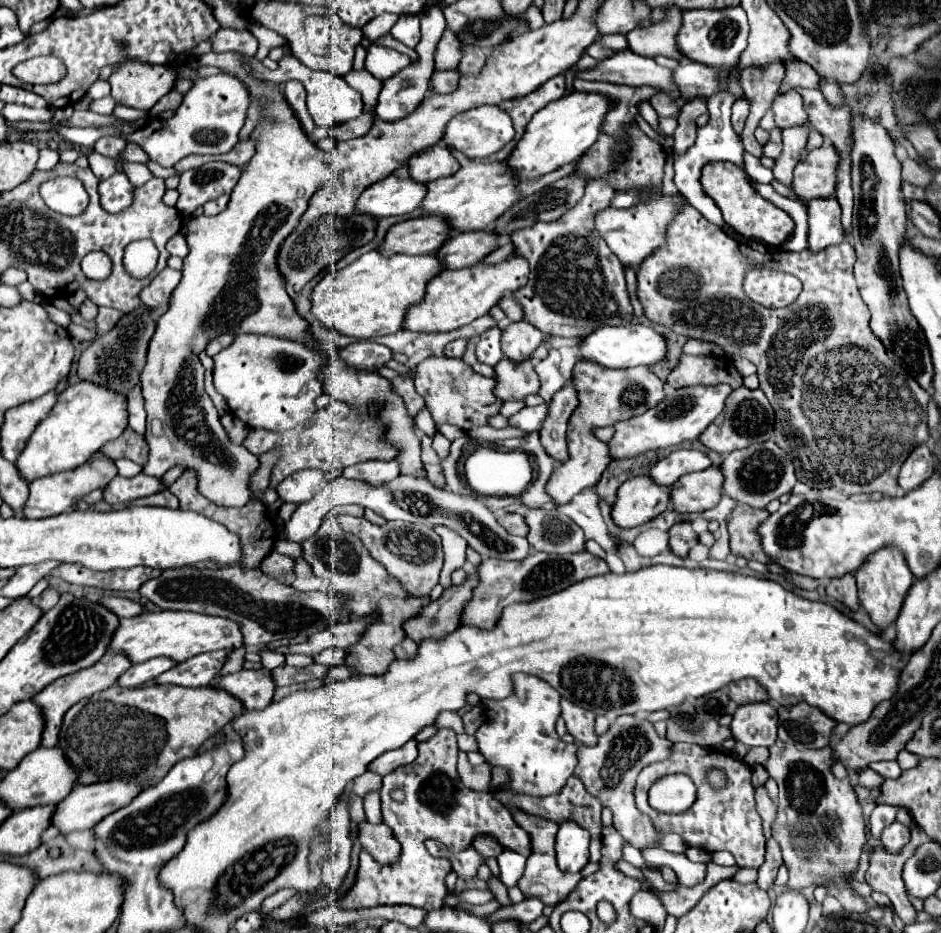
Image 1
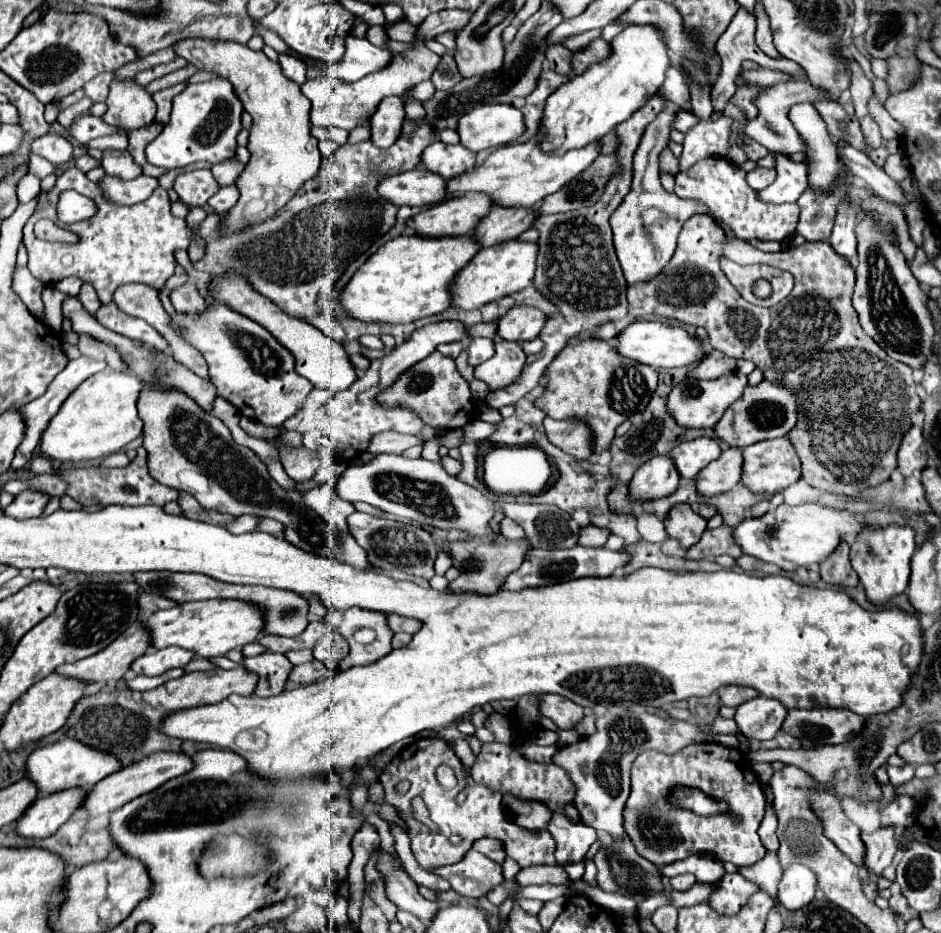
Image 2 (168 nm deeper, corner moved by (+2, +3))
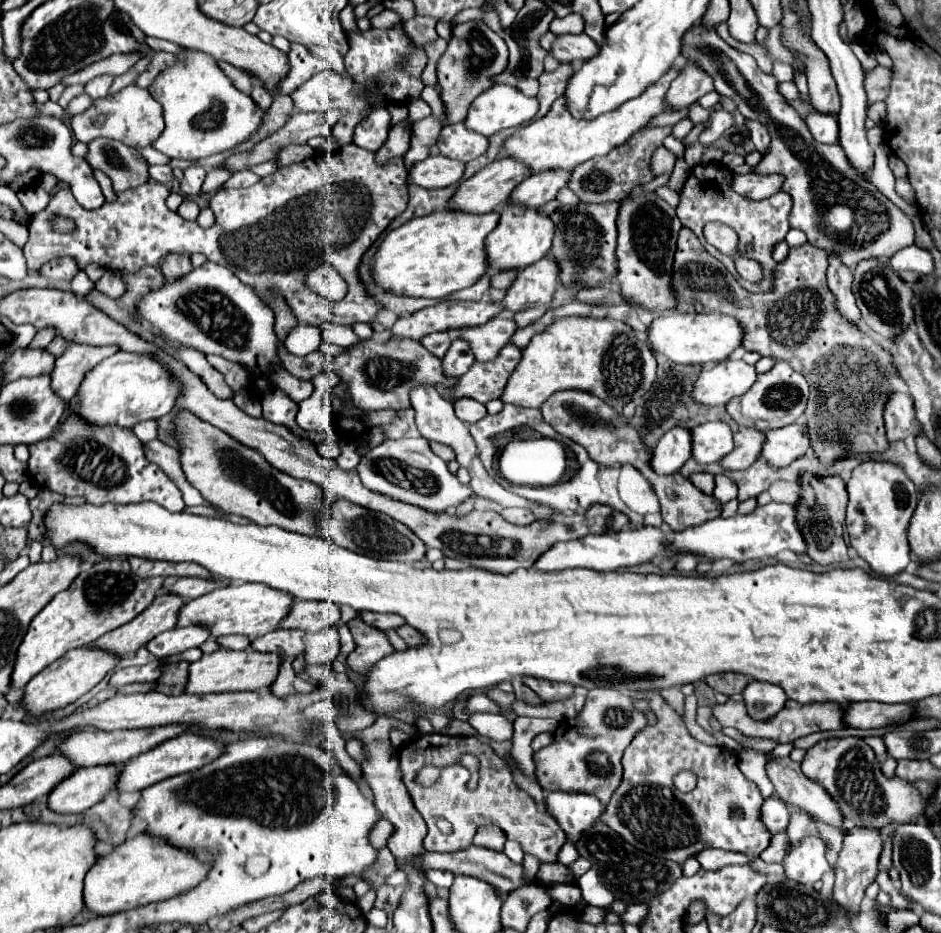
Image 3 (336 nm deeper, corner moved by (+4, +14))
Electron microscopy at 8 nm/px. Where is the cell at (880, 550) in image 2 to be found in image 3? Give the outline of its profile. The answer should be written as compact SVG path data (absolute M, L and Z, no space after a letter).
M863 462L853 470L851 480L847 482L849 506L847 506L847 534L855 552L869 562L871 570L881 576L895 576L905 570L911 562L907 526L913 518L919 492L915 484L889 462Z

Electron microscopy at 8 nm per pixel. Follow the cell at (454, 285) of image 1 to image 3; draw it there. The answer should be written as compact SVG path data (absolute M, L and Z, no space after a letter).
M503 206L499 224L485 240L485 254L489 262L489 270L523 270L535 264L539 258L547 254L551 248L551 218L541 216L537 210L521 208L521 206Z

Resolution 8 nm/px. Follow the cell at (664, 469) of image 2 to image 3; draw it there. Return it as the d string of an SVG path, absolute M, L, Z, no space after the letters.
M675 428L661 436L657 446L651 452L649 466L659 476L669 476L679 472L679 468L689 460L691 456L691 436L689 430Z

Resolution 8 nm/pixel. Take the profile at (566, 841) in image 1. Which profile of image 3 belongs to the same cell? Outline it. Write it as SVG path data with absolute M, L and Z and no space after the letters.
M549 792L545 806L547 814L557 820L571 842L579 842L581 834L589 830L603 812L601 802L589 794L571 796L563 792Z

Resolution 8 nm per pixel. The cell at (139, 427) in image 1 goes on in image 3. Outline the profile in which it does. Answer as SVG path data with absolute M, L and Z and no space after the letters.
M71 400L71 412L63 424L57 426L51 438L29 446L29 476L41 488L65 496L85 496L89 504L103 502L143 502L151 500L165 506L171 512L185 508L181 490L177 484L153 462L149 462L141 450L141 442L131 430L91 430L75 418L75 400Z

